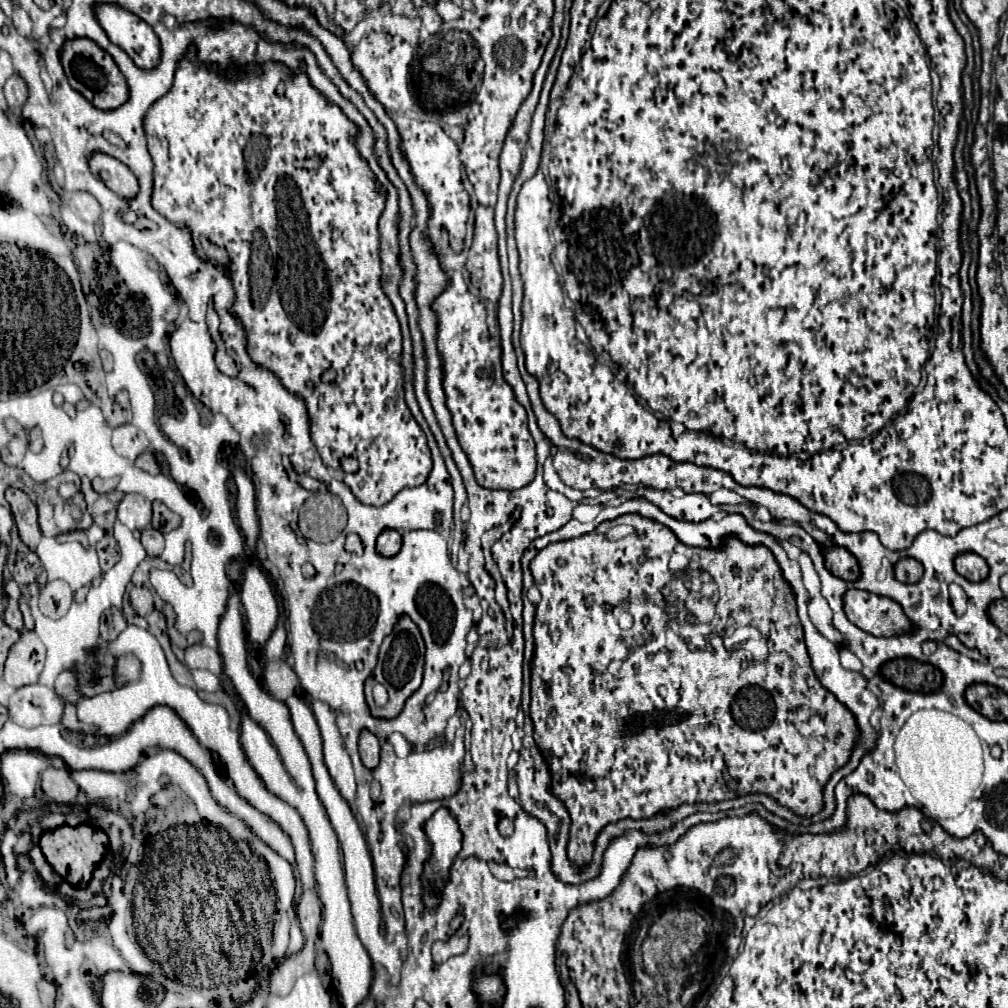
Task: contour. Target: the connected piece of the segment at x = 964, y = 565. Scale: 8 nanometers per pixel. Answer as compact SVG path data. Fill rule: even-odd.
M966 552L966 554L956 556L954 564L956 564L956 572L960 576L964 576L966 580L970 580L970 582L986 580L988 578L988 572L990 572L986 560L982 556L974 554L974 552Z

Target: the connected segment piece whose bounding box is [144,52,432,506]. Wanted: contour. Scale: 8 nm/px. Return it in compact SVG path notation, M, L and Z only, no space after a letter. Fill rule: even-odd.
M192 52L180 62L176 76L174 76L174 84L168 90L166 96L162 96L160 100L156 100L146 116L144 116L144 130L148 136L148 152L154 160L154 194L152 194L152 206L166 216L172 224L176 226L188 226L192 230L192 238L196 244L196 252L206 260L204 252L200 252L200 238L206 238L216 244L216 246L224 246L230 254L232 266L228 268L230 278L234 282L236 288L236 302L232 306L232 312L242 320L246 334L248 334L248 352L252 356L252 360L268 370L272 370L282 384L294 392L300 394L306 400L308 406L308 414L312 420L312 440L322 456L322 462L334 470L340 468L340 460L346 456L352 456L358 460L360 470L358 474L344 474L344 484L350 486L352 494L368 506L384 506L388 504L400 490L410 488L410 486L420 486L426 482L430 470L432 470L432 458L430 458L430 450L426 446L426 436L422 432L422 428L418 426L418 422L414 420L414 416L410 414L406 402L404 402L404 388L402 388L402 366L400 366L400 350L402 350L402 334L400 334L400 324L398 318L392 310L390 300L384 296L382 288L380 288L380 256L378 256L378 244L380 244L380 236L378 236L378 216L385 206L384 194L380 191L380 186L374 182L374 174L370 172L370 168L366 166L366 162L358 156L354 144L352 144L352 136L356 134L356 128L352 122L348 122L348 118L340 112L340 108L328 104L324 100L324 96L314 90L306 78L304 72L290 76L288 70L282 64L264 64L262 72L256 74L254 68L248 68L246 78L242 80L222 80L220 72L216 70L216 66L212 68L204 68L204 66L196 66ZM248 162L254 162L258 174L252 180L252 174L246 170ZM248 188L252 188L252 194L248 196ZM260 228L262 232L266 232L268 236L268 244L272 250L272 266L274 266L274 280L270 284L270 290L266 292L258 292L252 294L252 286L250 286L250 274L248 274L248 260L250 260L250 244L254 238L254 230ZM334 368L336 370L336 378L334 382L322 382L322 374Z

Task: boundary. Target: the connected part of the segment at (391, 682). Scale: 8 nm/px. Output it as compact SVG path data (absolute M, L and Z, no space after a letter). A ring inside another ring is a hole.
M402 616L400 622L396 624L394 632L384 638L384 642L380 646L380 654L378 654L378 666L374 668L372 676L366 682L366 702L368 702L372 716L386 718L386 720L396 718L402 712L406 700L420 688L422 666L424 666L424 640L422 640L416 624L408 616ZM376 682L384 684L388 690L388 702L382 708L376 708L374 700L372 700L372 684L376 684Z

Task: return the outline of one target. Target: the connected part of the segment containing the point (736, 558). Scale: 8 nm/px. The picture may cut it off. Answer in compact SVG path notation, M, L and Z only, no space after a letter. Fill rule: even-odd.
M624 514L616 520L602 522L596 530L592 530L590 534L584 534L580 538L548 544L544 550L540 550L534 556L534 560L530 564L530 572L534 576L536 588L542 594L542 600L538 602L536 616L534 616L534 656L530 662L530 672L532 672L532 676L530 676L532 678L530 718L534 724L534 742L540 750L540 754L544 758L552 756L550 790L556 798L560 798L564 802L564 806L572 818L570 840L568 840L568 858L570 858L572 866L582 868L592 862L596 836L602 832L602 828L606 824L612 824L612 822L618 822L624 818L632 818L632 820L652 818L658 812L664 812L670 808L674 810L682 804L698 804L698 802L714 804L714 802L732 798L732 790L728 788L728 776L736 778L738 794L742 794L742 792L744 794L768 794L780 806L790 808L800 818L810 818L824 808L824 786L830 780L830 776L848 762L848 752L852 752L852 744L856 742L856 722L852 720L850 710L846 710L836 700L836 696L832 696L832 692L828 692L820 684L820 680L812 672L810 656L808 656L808 650L804 644L804 632L802 632L800 620L796 616L796 602L794 602L792 588L788 588L788 582L784 580L780 566L776 564L776 558L772 556L772 552L768 552L768 548L764 544L750 546L736 536L726 536L718 548L692 548L692 546L680 544L680 540L676 540L676 534L670 528L662 526L660 522L654 522L644 516L636 516L636 514ZM616 524L630 524L636 528L636 534L626 536L622 540L608 540L606 532ZM674 552L680 552L690 560L686 570L672 572L668 568L668 560ZM665 610L668 614L672 614L673 622L670 622ZM748 624L758 626L760 634L766 636L768 658L764 662L756 662L750 656L750 652L746 652L742 648L734 648L734 652L732 652L732 650L726 650L726 646L724 646L724 638L732 636L738 626L748 626ZM614 660L620 662L620 670L616 674L610 674L608 666ZM752 704L756 704L758 710L752 710Z

